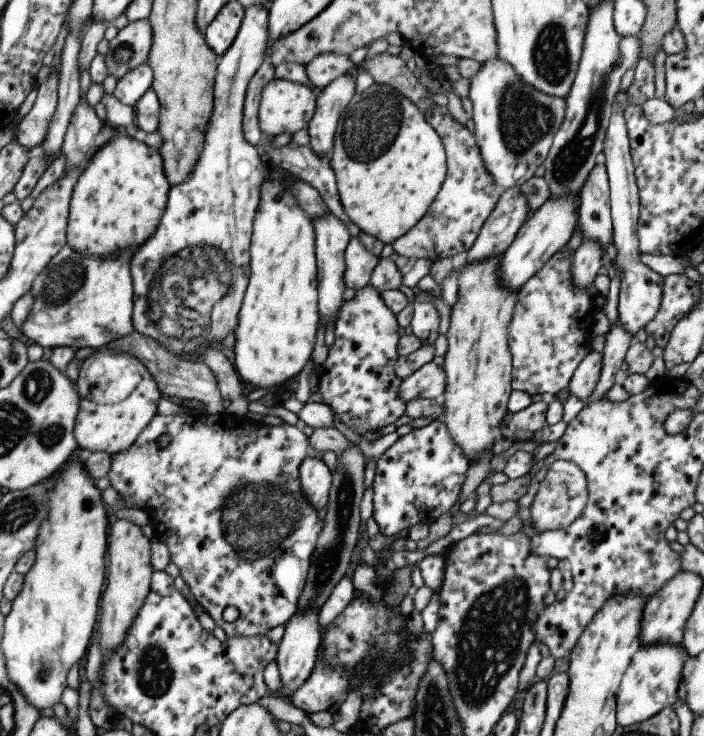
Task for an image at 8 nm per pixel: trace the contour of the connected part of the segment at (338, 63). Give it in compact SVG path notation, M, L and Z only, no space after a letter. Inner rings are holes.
M340 53L318 55L305 68L308 80L314 89L324 88L335 78L360 69L360 67L356 68L348 55L341 55Z

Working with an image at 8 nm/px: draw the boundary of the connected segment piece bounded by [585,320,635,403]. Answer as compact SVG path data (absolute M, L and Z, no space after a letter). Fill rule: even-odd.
M620 320L616 321L604 335L605 347L603 349L603 367L601 377L597 382L593 395L585 403L602 398L615 384L614 375L620 366L624 364L625 356L630 345L635 340L631 332L628 332Z

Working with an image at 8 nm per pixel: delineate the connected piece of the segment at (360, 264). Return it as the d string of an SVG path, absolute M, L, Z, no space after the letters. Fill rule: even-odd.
M351 237L345 250L343 279L347 288L360 290L369 284L380 257L368 252L358 237Z

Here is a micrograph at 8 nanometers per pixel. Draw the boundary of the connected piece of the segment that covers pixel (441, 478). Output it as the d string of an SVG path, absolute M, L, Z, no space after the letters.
M434 419L423 428L412 429L398 440L379 458L373 478L373 518L379 526L379 532L394 536L401 530L409 530L415 524L430 526L438 517L448 513L459 502L461 490L471 462L464 451L450 436L447 426L440 419Z

